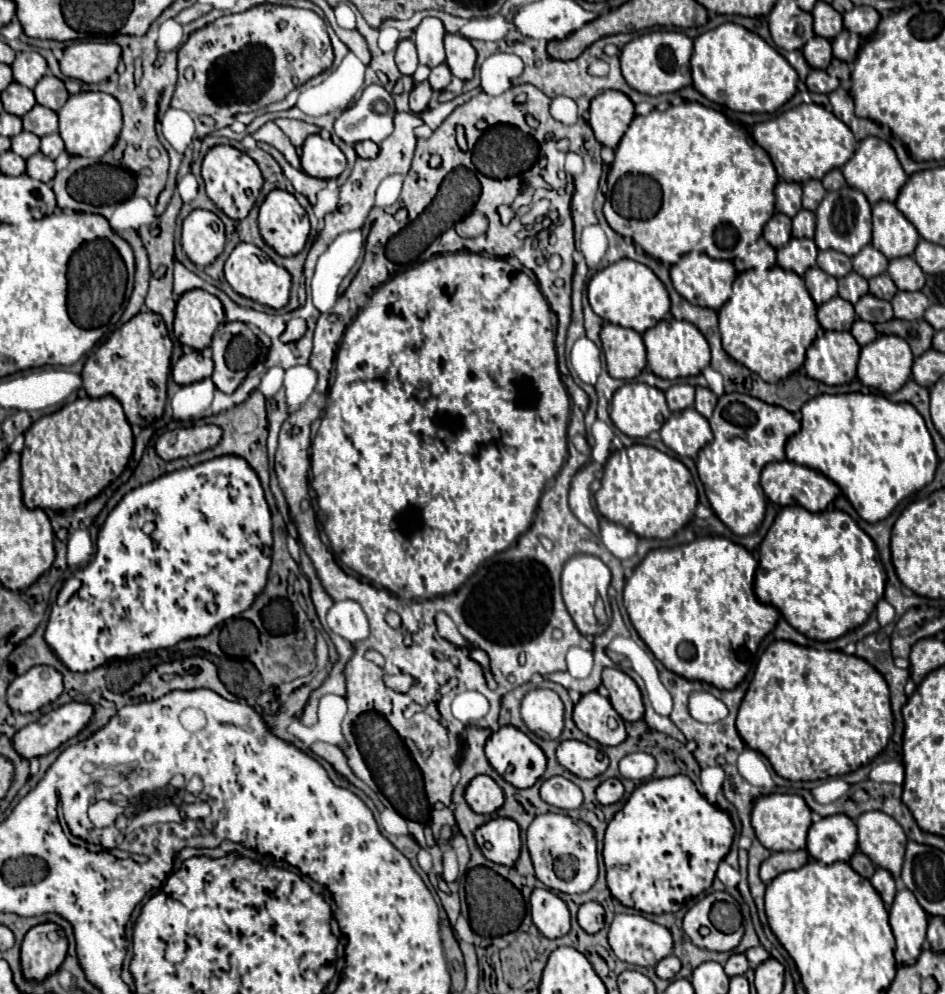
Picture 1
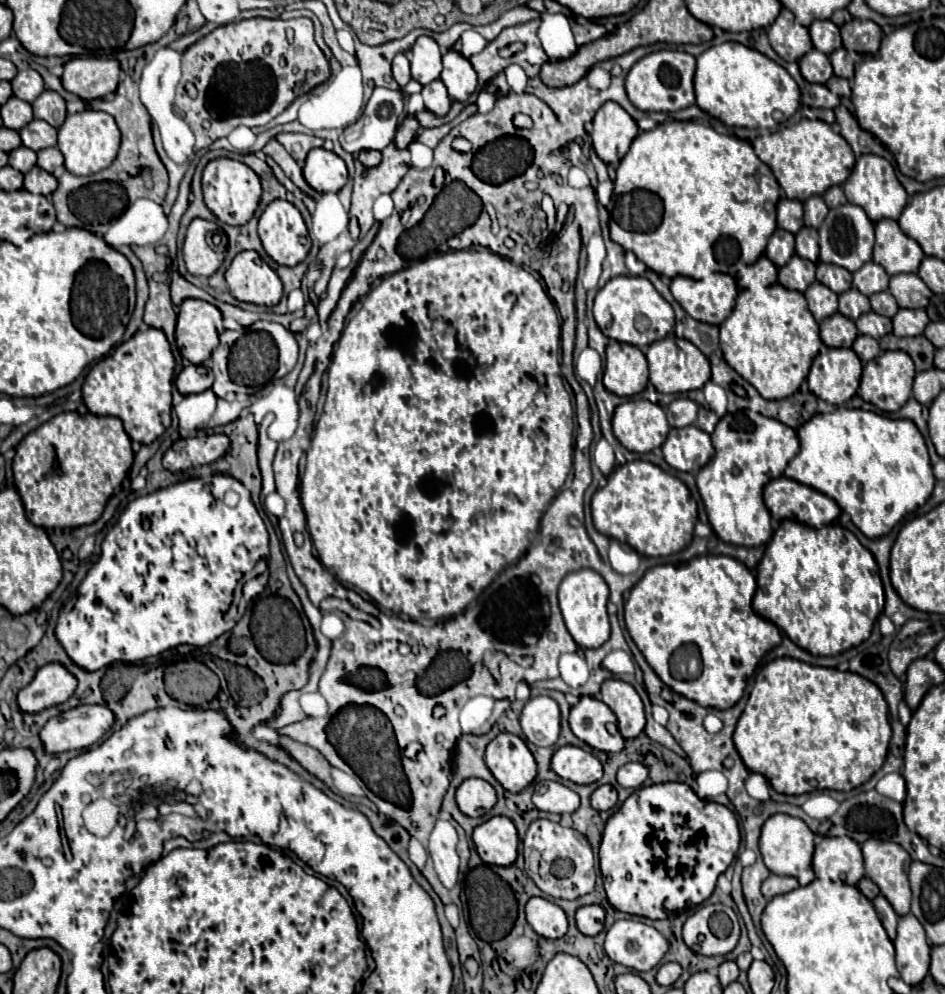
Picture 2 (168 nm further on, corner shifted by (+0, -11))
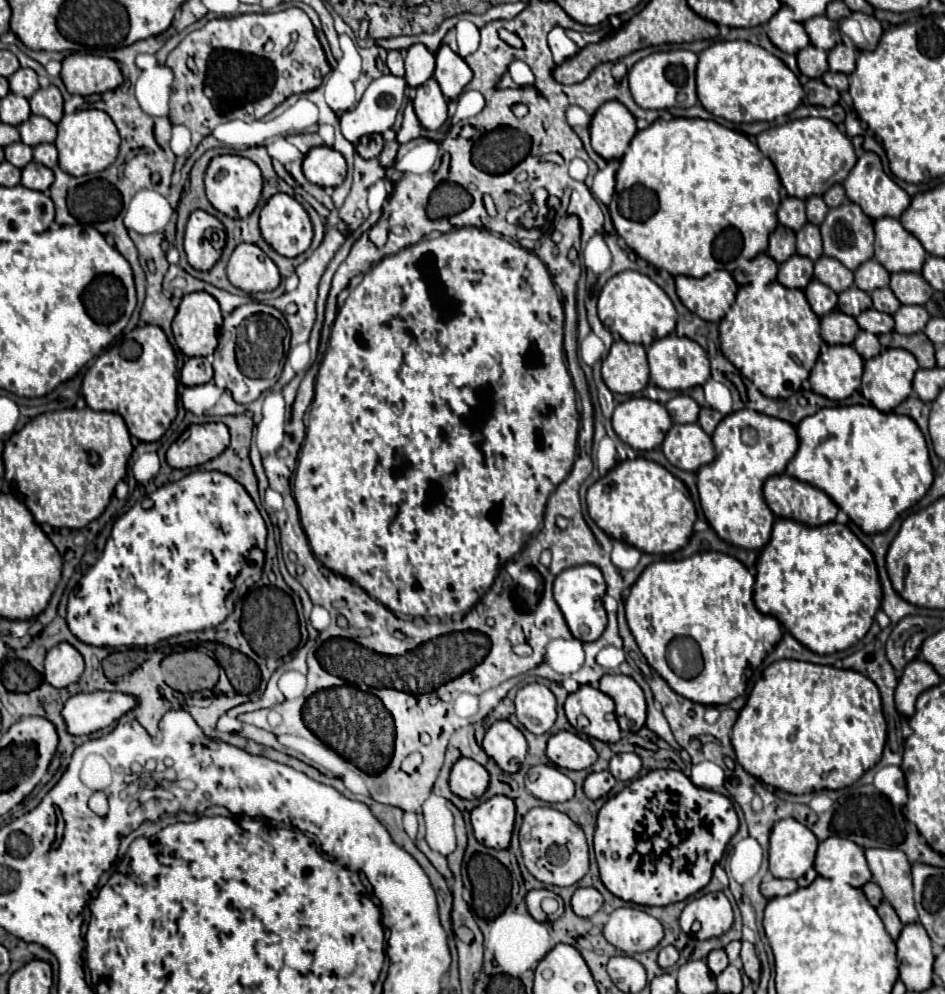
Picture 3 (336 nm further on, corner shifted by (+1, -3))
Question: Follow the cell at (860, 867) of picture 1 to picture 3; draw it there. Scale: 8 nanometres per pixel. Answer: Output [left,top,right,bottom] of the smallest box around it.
[863,881,883,907]

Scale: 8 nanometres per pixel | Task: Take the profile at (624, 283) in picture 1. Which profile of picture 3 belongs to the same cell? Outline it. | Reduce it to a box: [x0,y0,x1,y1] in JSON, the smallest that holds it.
[597,271,677,347]

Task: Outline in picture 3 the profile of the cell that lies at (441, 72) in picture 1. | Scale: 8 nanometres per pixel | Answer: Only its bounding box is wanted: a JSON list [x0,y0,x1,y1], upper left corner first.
[413,77,447,129]

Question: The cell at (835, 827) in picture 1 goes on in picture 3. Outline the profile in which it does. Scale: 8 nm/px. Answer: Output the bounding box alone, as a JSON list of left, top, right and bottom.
[815,837,871,887]

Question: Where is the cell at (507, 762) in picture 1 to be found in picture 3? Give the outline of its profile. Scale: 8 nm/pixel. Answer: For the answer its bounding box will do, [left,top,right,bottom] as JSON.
[483,721,527,773]

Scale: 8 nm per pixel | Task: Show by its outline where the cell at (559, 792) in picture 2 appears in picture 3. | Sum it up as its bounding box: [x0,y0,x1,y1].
[527,765,575,803]

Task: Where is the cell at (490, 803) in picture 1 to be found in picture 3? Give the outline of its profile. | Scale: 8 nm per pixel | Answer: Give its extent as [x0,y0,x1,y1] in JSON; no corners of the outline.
[449,759,489,799]

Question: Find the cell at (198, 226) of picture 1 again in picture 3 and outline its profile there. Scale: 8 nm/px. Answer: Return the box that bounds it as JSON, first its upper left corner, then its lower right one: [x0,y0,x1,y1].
[185,211,221,271]

